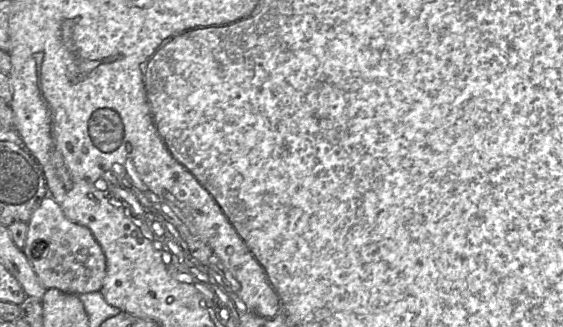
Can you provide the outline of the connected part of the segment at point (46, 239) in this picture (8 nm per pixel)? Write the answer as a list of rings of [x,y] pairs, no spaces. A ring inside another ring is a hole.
[[[46,196],[28,221],[26,244],[22,249],[46,289],[84,294],[101,290],[106,275],[106,258],[91,231],[69,220],[61,207]]]

